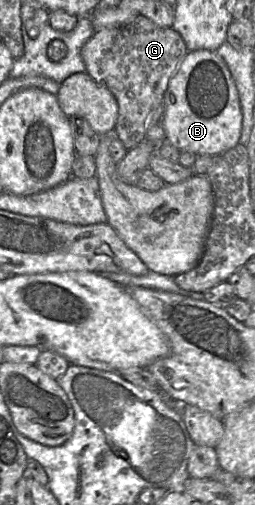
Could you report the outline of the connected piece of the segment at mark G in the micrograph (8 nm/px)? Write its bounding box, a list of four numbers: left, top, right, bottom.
[81,16,188,150]

